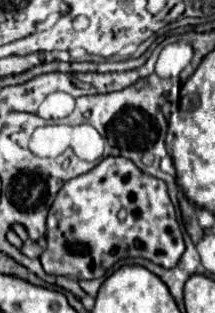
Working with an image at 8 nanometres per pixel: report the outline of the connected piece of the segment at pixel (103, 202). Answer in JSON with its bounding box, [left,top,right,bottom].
[40,156,184,280]

